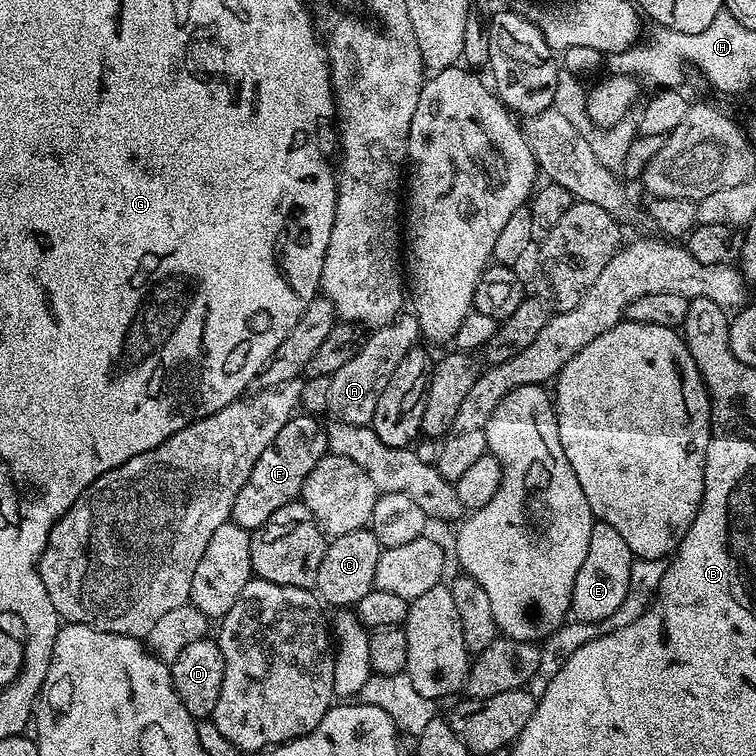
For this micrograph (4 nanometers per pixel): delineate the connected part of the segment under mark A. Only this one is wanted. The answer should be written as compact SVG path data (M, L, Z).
M401 314L389 324L371 329L367 335L357 347L354 358L350 358L342 370L330 376L328 412L344 424L371 425L374 406L378 406L378 394L382 394L386 382L390 382L390 374L394 374L398 362L402 362L402 358L406 358L408 351L417 347L421 339L420 323L416 321L415 315Z

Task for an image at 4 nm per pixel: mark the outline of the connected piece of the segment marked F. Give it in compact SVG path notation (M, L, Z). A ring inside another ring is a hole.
M296 414L286 422L286 426L282 426L282 430L278 430L278 434L274 434L274 442L262 450L262 458L254 462L254 470L246 486L242 486L242 490L238 490L238 498L234 498L231 523L249 530L261 528L274 510L299 497L310 470L314 470L314 466L318 466L320 459L328 452L325 425L320 425L316 420L319 419L312 414Z

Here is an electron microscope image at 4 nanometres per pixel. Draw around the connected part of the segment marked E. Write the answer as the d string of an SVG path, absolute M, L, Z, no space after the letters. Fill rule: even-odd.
M593 523L590 530L590 550L586 550L586 559L582 562L582 570L578 570L578 578L574 578L574 594L572 595L571 615L581 624L600 625L626 598L626 590L630 586L630 566L634 557L630 546L614 530L614 526Z

